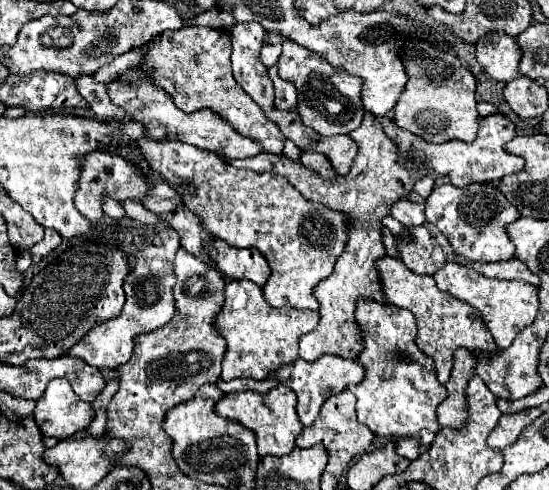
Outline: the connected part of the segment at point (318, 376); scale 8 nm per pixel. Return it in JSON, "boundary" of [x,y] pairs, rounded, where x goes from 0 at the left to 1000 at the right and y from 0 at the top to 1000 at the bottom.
{"boundary":[[[596,722],[596,727],[585,727],[585,731],[570,735],[570,739],[541,731],[534,743],[515,743],[512,751],[505,751],[505,759],[497,759],[490,767],[490,776],[501,776],[501,780],[508,780],[515,788],[526,788],[541,804],[541,845],[545,845],[545,857],[552,865],[566,869],[570,857],[577,853],[581,833],[592,820],[592,812],[628,796],[632,784],[654,784],[661,763],[665,763],[665,755],[650,739],[628,735],[628,731],[617,731],[617,727],[607,727],[607,722]]]}

